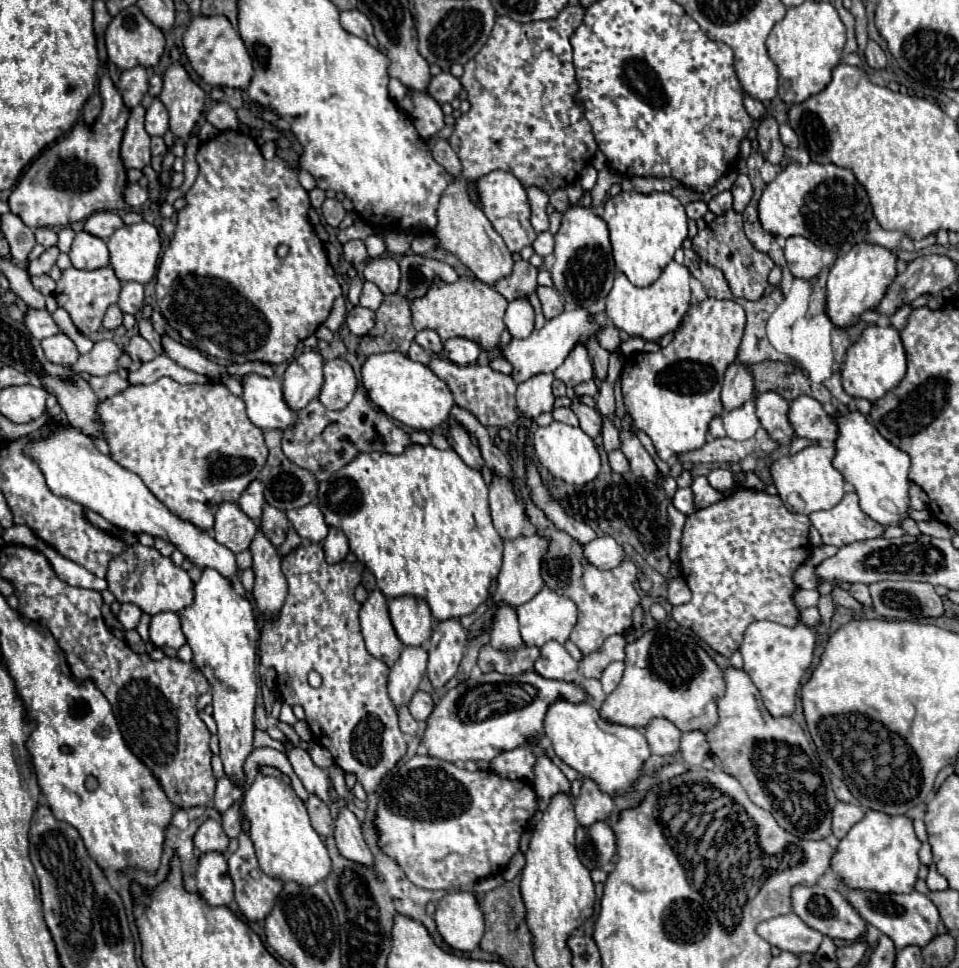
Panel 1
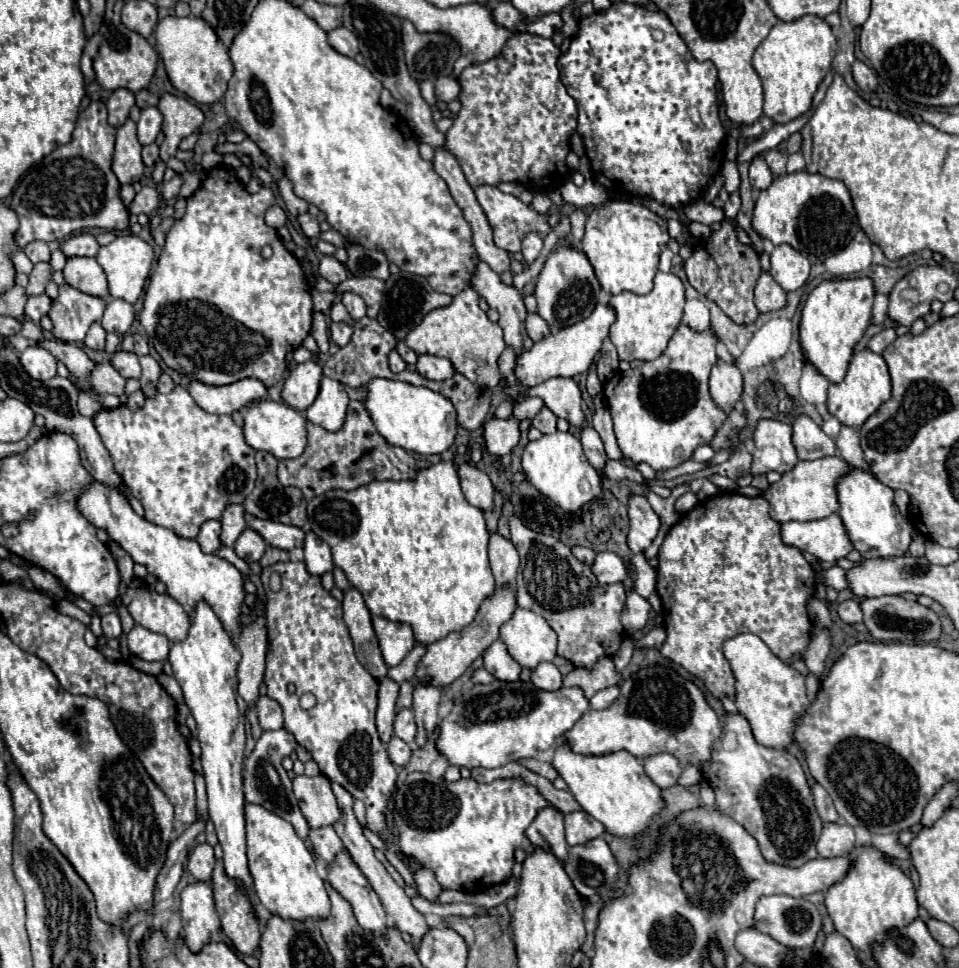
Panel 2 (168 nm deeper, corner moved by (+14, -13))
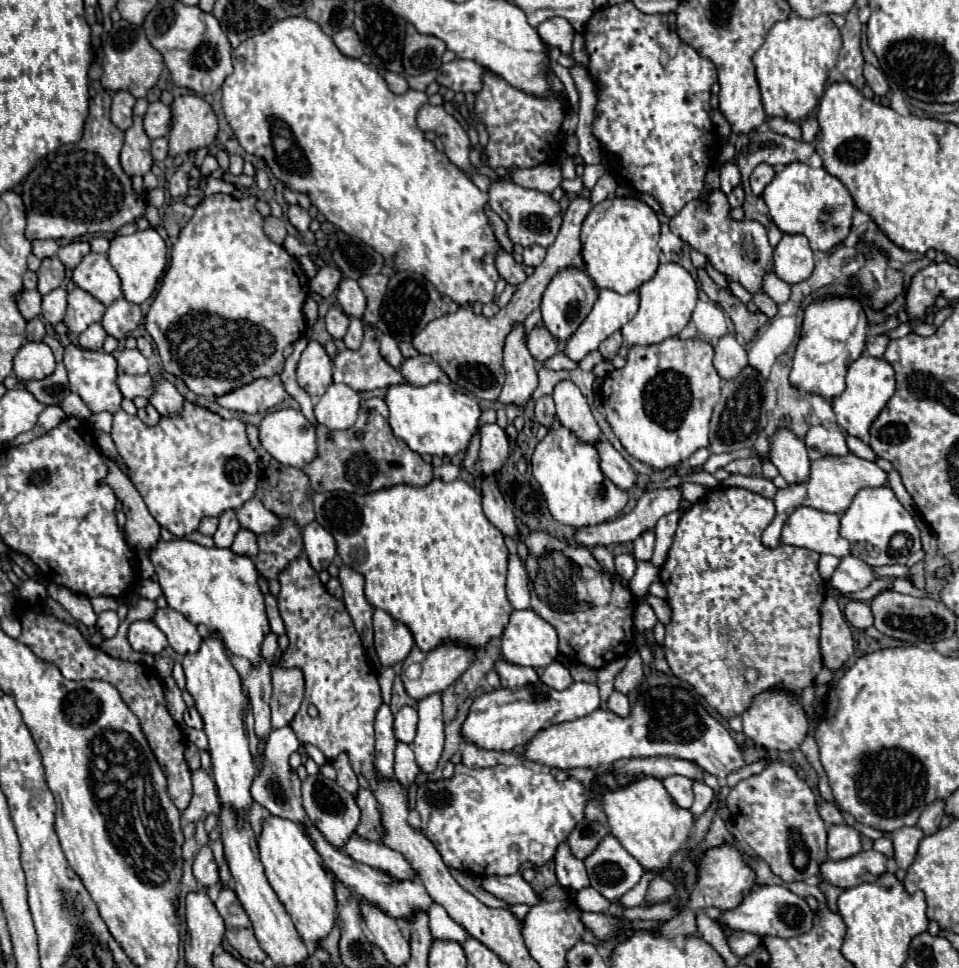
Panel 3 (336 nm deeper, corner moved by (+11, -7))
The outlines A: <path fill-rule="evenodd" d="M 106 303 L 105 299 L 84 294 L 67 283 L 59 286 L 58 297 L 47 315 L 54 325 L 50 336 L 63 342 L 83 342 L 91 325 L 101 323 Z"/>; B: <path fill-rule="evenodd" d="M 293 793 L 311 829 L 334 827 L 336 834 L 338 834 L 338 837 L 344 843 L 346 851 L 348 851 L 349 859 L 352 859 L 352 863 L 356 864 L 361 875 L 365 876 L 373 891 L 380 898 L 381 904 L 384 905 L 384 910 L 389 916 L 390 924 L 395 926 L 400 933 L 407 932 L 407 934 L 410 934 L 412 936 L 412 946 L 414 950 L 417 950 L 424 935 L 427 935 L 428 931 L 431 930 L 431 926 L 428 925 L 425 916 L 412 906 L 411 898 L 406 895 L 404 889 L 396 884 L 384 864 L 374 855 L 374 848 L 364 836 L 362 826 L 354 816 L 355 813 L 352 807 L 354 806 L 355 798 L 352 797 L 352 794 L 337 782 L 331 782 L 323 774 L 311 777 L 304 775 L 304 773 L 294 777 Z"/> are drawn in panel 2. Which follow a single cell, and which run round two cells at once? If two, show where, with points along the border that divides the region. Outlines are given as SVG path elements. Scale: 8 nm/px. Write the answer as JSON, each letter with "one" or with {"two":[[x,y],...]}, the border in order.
{"A":"one","B":{"two":[[331,782],[330,787],[340,810],[340,817],[333,826]]}}

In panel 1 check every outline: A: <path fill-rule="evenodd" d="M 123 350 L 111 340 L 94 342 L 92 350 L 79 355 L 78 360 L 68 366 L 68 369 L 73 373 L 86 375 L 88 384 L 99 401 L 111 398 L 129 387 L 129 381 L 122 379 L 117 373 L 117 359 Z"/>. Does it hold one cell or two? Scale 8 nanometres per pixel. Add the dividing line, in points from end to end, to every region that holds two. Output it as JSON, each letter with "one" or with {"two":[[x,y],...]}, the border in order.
{"A":{"two":[[116,372],[113,370],[102,375],[86,376]]}}

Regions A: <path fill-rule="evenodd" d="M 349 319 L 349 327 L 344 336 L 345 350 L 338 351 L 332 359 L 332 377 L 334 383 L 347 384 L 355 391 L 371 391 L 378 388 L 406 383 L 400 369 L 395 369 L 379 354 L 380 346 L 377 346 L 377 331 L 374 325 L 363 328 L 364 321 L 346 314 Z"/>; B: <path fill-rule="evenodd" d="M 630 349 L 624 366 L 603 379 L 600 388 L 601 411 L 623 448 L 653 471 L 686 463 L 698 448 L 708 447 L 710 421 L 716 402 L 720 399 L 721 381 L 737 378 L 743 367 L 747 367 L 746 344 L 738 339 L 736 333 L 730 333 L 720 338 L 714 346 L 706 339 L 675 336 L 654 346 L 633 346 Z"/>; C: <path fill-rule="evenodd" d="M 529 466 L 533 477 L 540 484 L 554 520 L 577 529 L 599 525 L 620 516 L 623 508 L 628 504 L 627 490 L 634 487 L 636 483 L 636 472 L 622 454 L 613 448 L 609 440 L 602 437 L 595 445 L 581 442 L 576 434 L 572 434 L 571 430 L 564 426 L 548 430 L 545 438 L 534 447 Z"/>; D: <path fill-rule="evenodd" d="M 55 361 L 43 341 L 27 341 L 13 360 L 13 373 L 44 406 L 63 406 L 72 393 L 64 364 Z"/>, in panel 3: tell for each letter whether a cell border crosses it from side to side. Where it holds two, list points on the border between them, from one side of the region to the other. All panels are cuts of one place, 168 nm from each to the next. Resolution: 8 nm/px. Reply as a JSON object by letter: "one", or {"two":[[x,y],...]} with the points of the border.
{"A":{"two":[[364,329],[358,348],[346,348]]},"B":{"two":[[713,346],[712,365],[721,380]]},"C":{"two":[[595,445],[594,448],[598,455],[598,466],[601,472],[626,491]]},"D":{"two":[[56,363],[52,372],[45,378],[23,381]]}}

